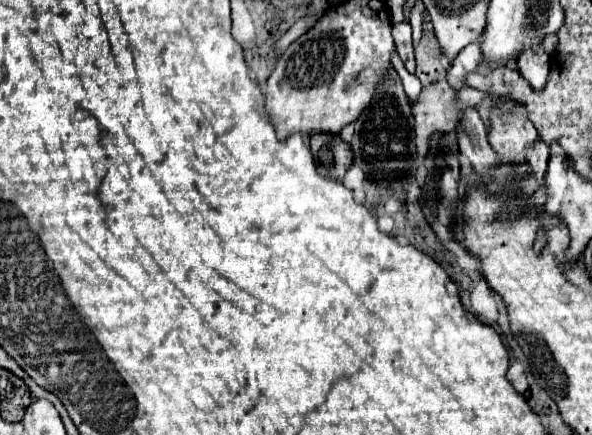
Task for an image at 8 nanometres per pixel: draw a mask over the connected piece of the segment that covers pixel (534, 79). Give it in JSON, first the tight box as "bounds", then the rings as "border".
{"bounds":[518,51,550,89],"border":[[[524,51],[518,61],[518,73],[530,81],[534,89],[540,89],[546,83],[548,69],[550,69],[550,57],[542,51]]]}

